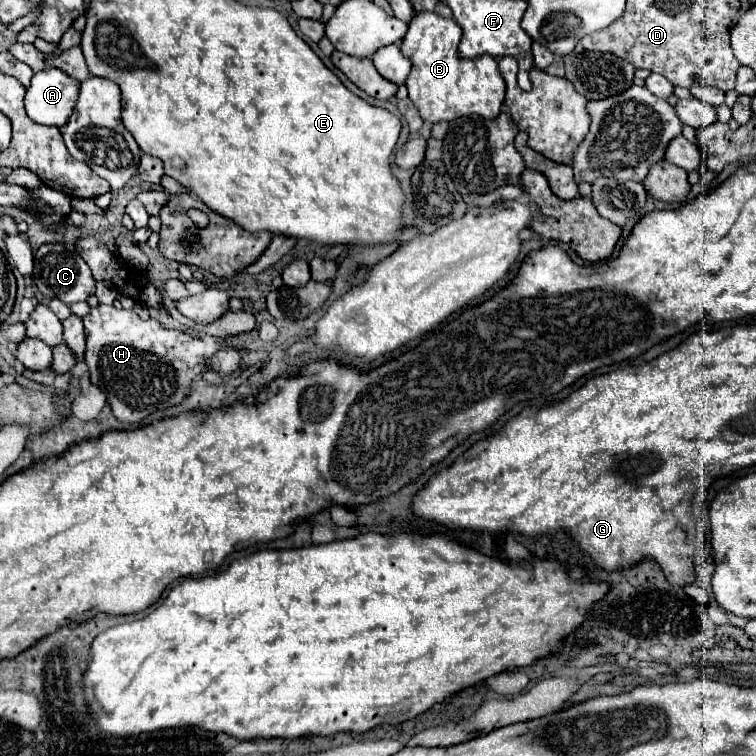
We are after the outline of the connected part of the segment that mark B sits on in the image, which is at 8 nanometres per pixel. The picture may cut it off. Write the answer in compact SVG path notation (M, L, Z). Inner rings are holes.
M420 12L408 26L402 38L402 54L410 58L412 70L406 82L408 96L416 104L420 116L428 122L450 122L462 116L478 114L482 118L496 118L500 114L506 82L498 72L494 58L460 58L458 42L462 28L452 18L442 18L436 12Z

